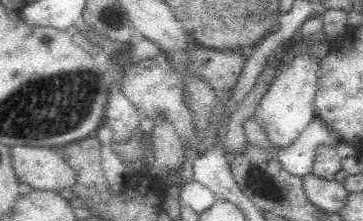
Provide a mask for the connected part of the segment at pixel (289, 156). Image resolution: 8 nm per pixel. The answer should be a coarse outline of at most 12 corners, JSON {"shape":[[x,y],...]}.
{"shape":[[314,118],[292,144],[277,152],[288,173],[311,173],[318,145],[342,139]]}

